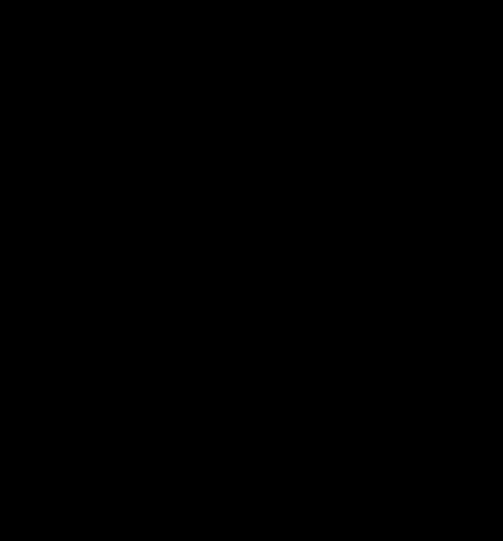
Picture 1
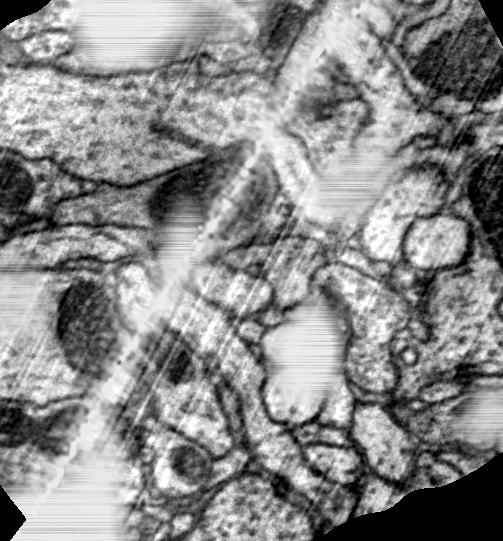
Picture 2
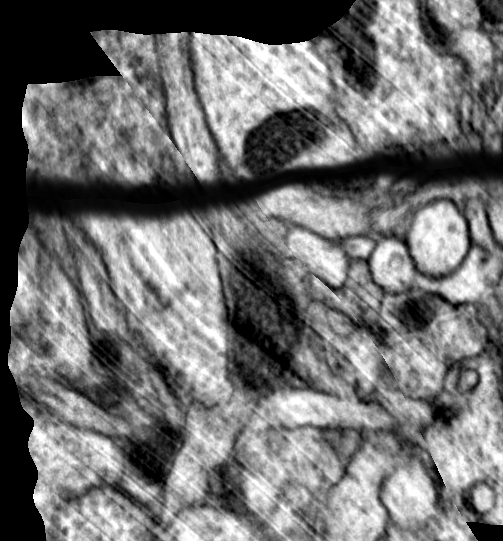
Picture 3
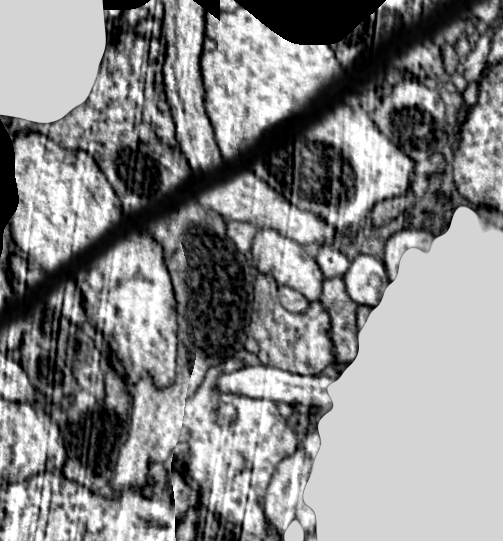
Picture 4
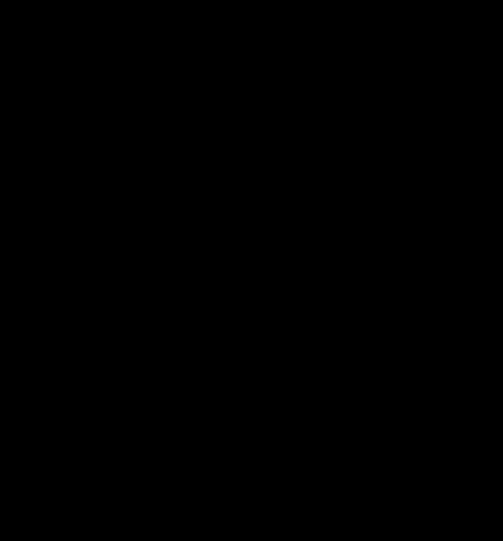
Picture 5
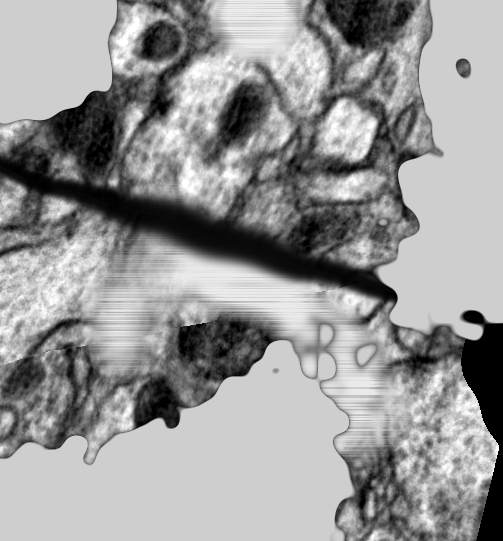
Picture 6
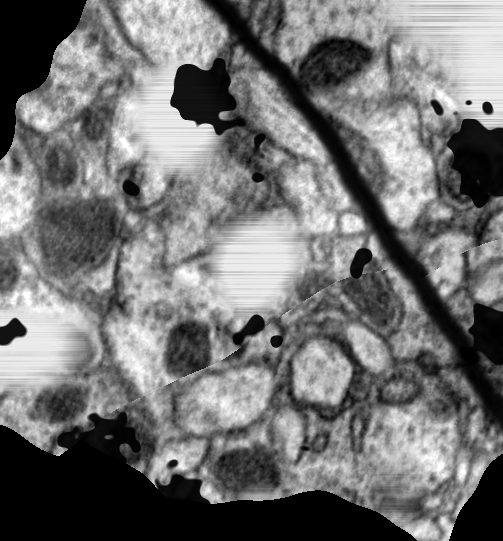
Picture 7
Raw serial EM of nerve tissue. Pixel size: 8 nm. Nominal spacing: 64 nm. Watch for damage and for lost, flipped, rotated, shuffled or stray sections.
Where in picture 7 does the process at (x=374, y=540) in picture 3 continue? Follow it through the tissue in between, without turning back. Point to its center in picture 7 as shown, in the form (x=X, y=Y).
(x=223, y=402)

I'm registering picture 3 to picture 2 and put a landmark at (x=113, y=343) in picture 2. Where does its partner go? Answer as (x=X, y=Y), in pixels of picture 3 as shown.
(x=310, y=149)

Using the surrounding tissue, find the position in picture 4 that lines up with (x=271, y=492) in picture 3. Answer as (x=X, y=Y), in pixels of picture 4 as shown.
(x=219, y=460)

